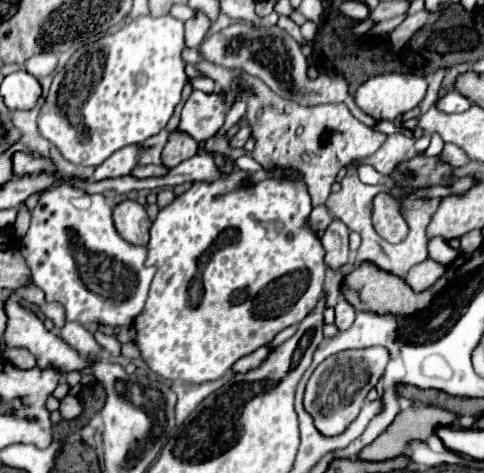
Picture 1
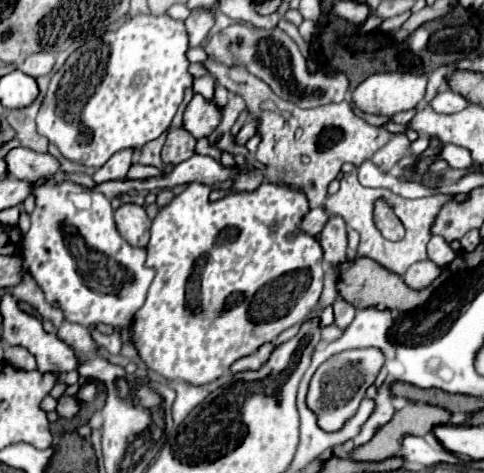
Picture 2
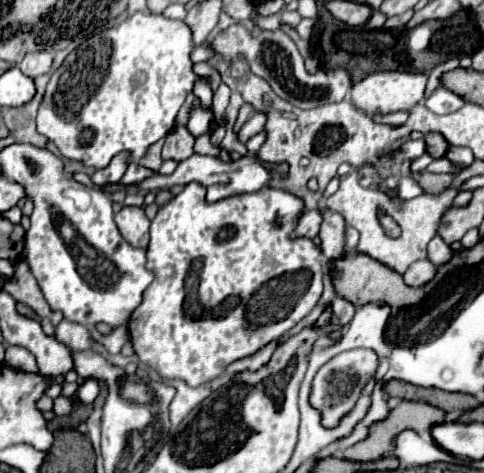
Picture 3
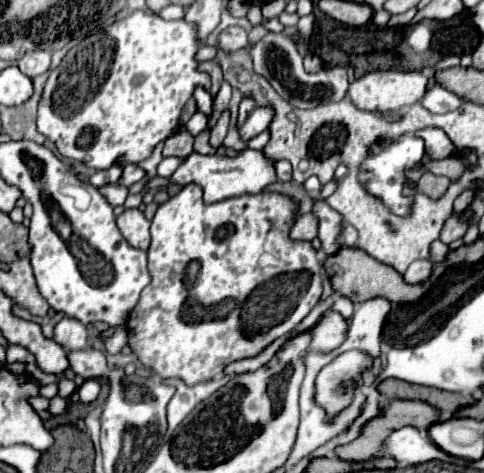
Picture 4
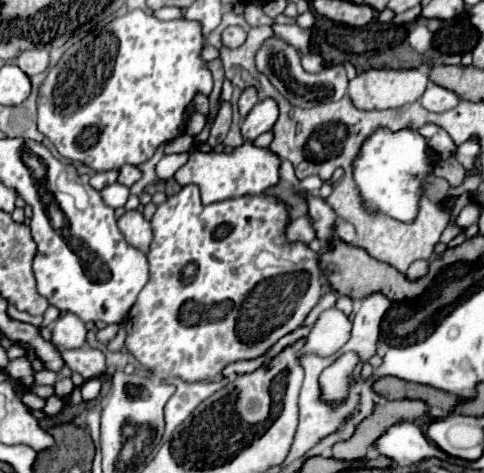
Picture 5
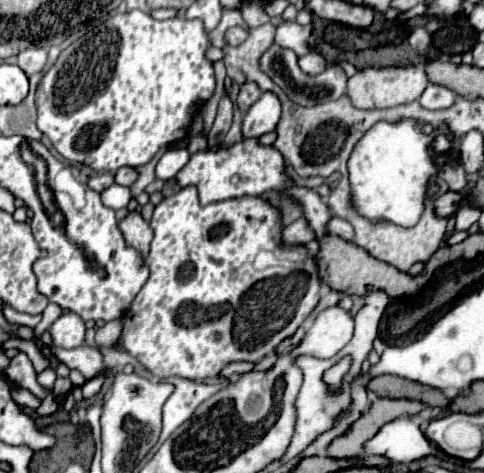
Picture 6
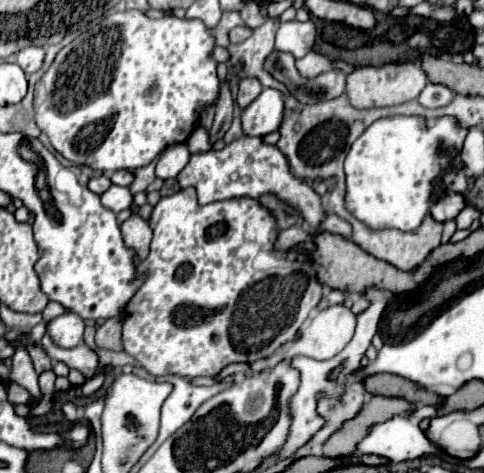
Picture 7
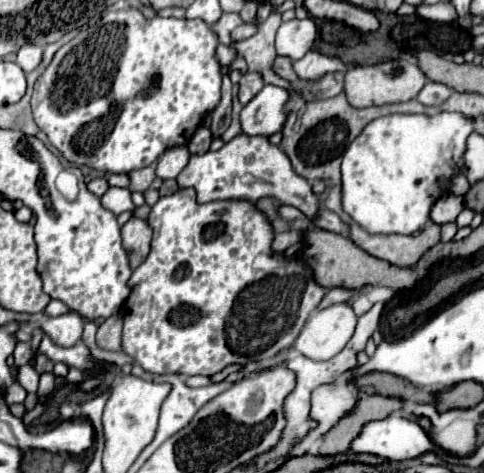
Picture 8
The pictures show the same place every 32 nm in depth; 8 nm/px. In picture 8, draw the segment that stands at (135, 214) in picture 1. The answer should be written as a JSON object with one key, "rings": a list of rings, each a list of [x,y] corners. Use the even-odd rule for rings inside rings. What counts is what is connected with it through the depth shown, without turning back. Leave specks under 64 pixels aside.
{"rings":[[[132,216],[122,226],[122,246],[130,252],[130,264],[132,268],[138,268],[148,252],[150,252],[150,240],[152,240],[152,228],[146,220]]]}

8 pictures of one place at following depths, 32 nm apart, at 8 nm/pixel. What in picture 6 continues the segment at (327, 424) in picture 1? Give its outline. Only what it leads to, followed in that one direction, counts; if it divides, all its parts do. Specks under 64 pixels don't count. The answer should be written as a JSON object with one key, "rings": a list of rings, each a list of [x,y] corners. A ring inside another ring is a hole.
{"rings":[[[344,356],[342,360],[338,360],[332,368],[328,368],[324,372],[322,380],[324,380],[324,384],[328,386],[328,390],[332,394],[338,394],[342,390],[342,386],[344,386],[344,374],[350,370],[350,366],[352,366],[352,358]]]}

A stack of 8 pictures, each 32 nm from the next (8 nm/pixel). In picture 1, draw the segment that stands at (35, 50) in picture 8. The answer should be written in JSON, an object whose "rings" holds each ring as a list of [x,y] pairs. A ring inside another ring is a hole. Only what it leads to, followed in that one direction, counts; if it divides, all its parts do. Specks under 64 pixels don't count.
{"rings":[[[36,54],[36,56],[32,56],[26,64],[24,64],[24,70],[26,72],[30,72],[32,76],[36,76],[36,78],[44,78],[44,76],[48,76],[48,74],[52,74],[54,70],[56,70],[56,66],[58,66],[58,58],[54,56],[54,54]]]}

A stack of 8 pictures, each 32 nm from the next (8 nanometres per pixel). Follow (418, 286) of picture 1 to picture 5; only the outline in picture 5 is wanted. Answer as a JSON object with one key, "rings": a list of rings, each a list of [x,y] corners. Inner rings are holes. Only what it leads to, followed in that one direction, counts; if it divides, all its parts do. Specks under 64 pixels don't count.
{"rings":[[[418,260],[413,262],[406,272],[408,280],[420,280],[422,276],[426,276],[429,268],[429,262],[425,260]]]}

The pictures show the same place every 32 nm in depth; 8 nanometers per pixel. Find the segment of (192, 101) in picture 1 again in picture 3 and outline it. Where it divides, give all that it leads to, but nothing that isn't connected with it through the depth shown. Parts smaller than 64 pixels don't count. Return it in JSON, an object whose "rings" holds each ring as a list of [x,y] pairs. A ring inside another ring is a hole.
{"rings":[[[196,98],[192,102],[192,108],[190,108],[190,118],[188,118],[188,132],[198,138],[202,134],[210,134],[212,132],[212,124],[214,124],[214,110],[212,108],[204,108],[200,104],[200,100]]]}

